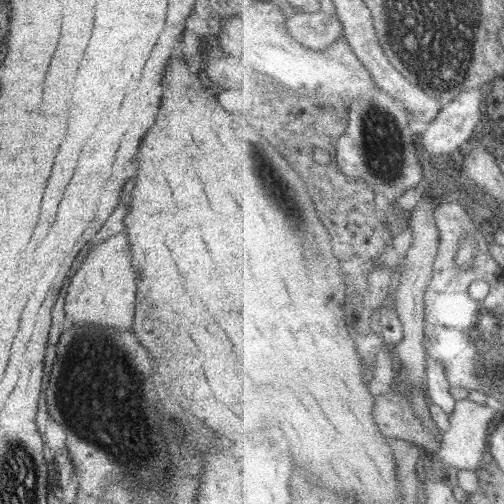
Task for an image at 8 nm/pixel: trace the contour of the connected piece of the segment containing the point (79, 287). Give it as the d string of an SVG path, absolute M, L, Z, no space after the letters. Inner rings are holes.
M126 231L112 235L97 245L89 246L80 260L80 267L70 278L66 290L67 325L88 324L90 328L110 327L130 330L134 322L138 280L133 267L133 252Z

